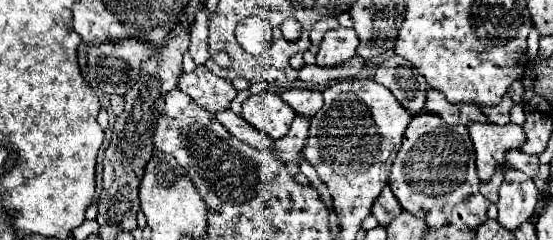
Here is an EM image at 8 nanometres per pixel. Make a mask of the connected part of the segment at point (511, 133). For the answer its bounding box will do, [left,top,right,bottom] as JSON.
[468,123,526,181]

